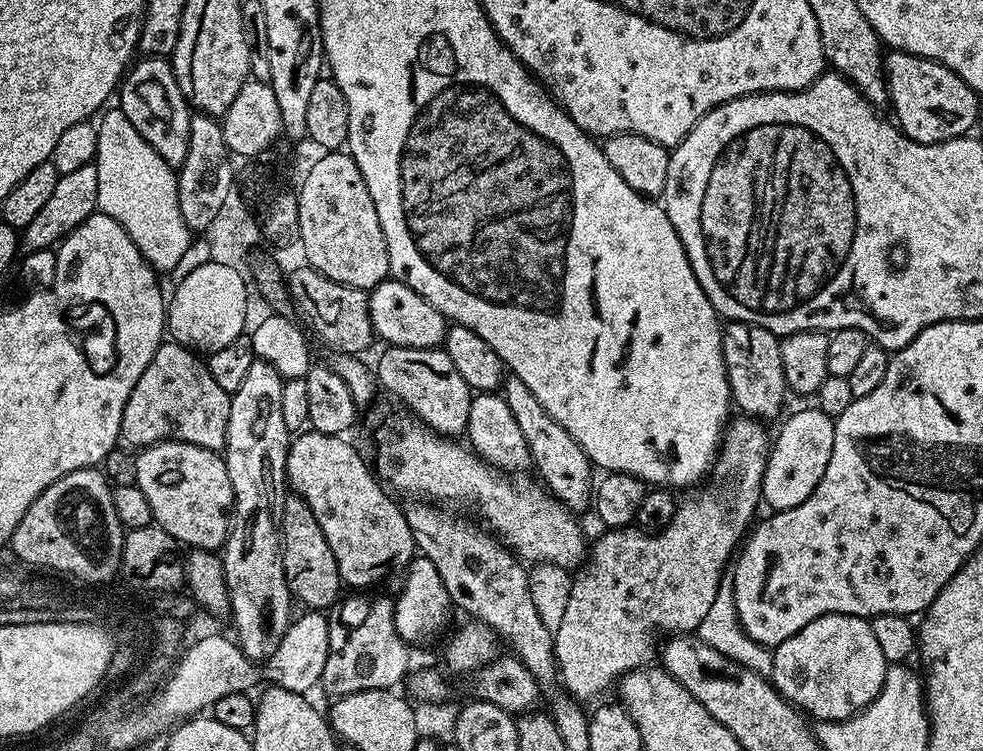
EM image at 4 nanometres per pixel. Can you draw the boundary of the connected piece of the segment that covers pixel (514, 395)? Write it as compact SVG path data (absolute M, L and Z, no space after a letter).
M509 375L505 379L502 395L506 406L510 406L510 414L514 414L514 419L526 437L526 446L532 455L532 468L544 487L552 493L555 500L568 507L569 512L581 514L580 512L589 511L594 495L594 465L582 446L578 446L578 442L570 438L565 428L558 426L558 422L554 422L554 418L546 414L542 402L538 402L538 398L530 394L526 382L522 382L517 376Z

